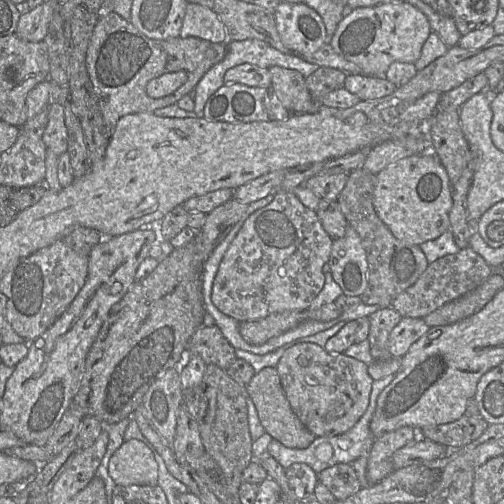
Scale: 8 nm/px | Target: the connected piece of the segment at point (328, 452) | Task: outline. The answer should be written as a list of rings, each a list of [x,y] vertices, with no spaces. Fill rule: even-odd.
[[[388,375],[379,380],[374,380],[366,412],[347,432],[336,436],[316,437],[306,449],[287,448],[277,440],[273,439],[267,447],[266,454],[277,460],[284,469],[294,463],[303,463],[308,465],[316,474],[336,464],[351,464],[357,474],[361,487],[370,486],[366,476],[366,470],[368,464],[368,453],[375,441],[375,437],[370,430],[370,422],[375,412],[377,399],[380,393],[392,382],[393,379],[394,375]]]

